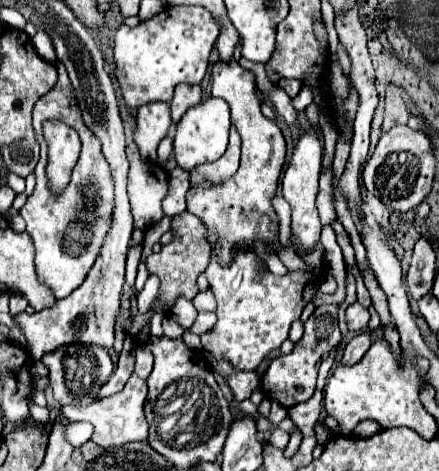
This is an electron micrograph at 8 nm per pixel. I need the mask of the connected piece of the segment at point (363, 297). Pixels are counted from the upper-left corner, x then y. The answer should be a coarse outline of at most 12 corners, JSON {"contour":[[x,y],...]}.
{"contour":[[359,269],[351,271],[356,278],[357,301],[364,307],[371,305],[371,298]]}

